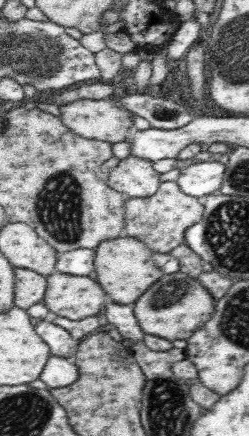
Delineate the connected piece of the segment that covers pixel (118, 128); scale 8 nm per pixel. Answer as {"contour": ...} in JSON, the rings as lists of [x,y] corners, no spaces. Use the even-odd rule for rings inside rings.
{"contour":[[[117,98],[106,99],[78,99],[72,103],[59,107],[62,123],[76,135],[86,139],[107,141],[111,144],[119,141],[125,142],[129,134],[135,130],[130,116],[131,111],[124,109],[117,103]]]}

